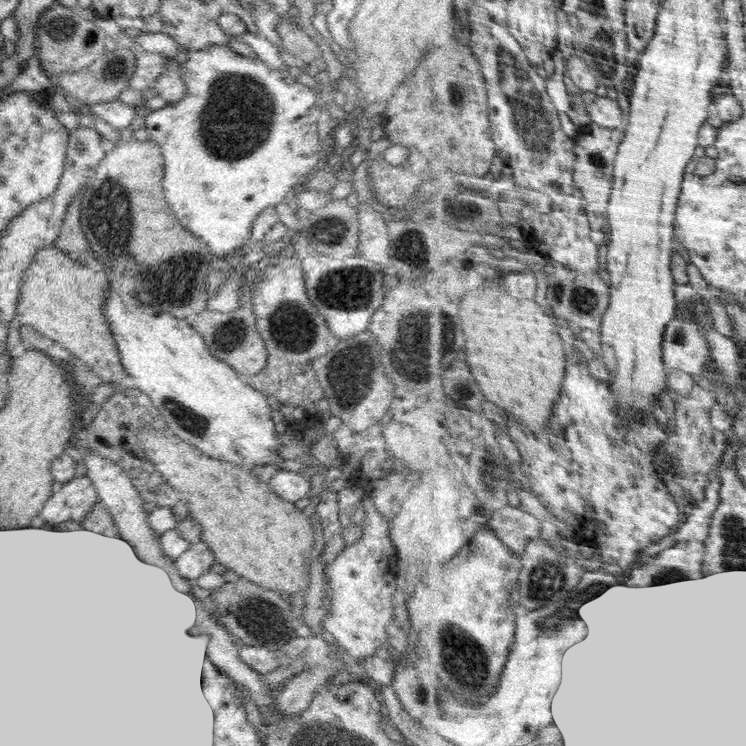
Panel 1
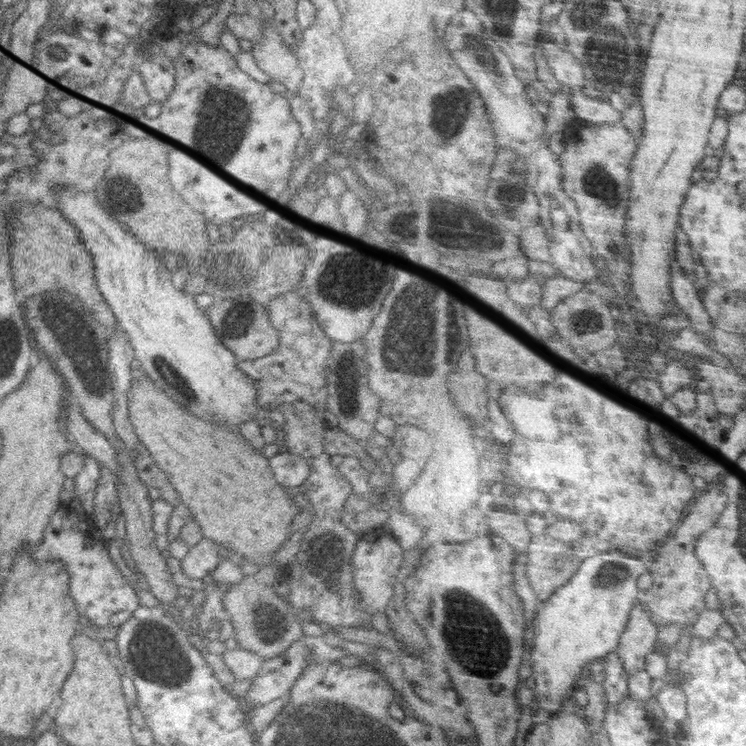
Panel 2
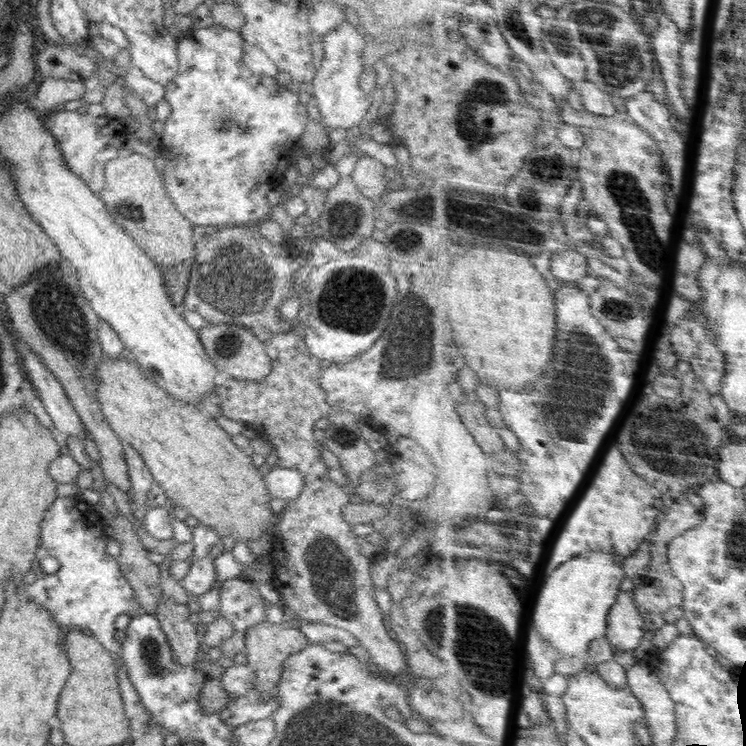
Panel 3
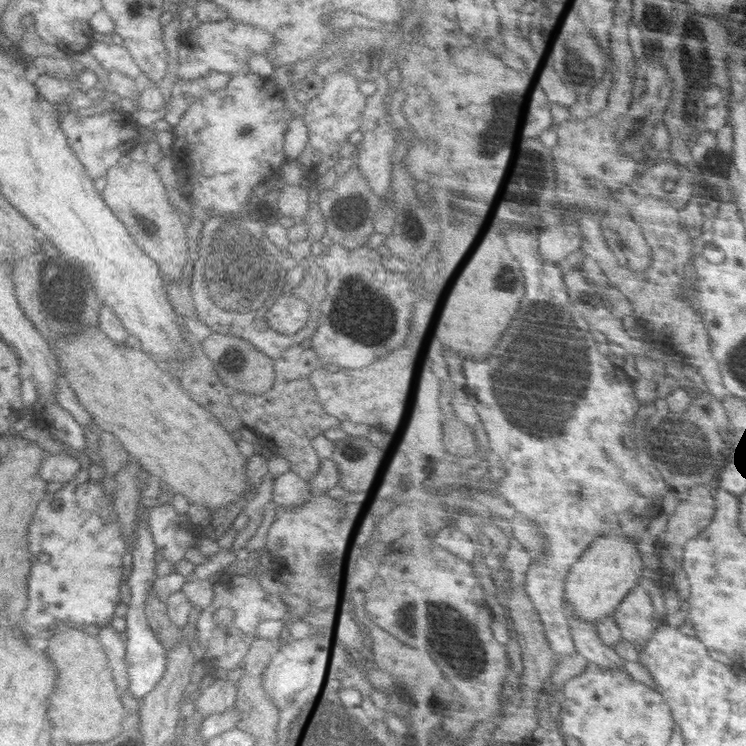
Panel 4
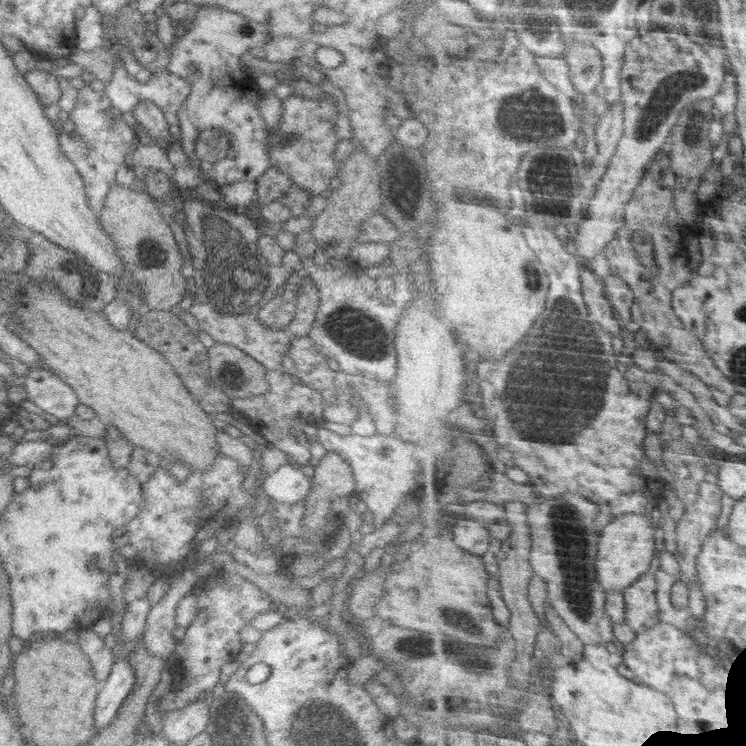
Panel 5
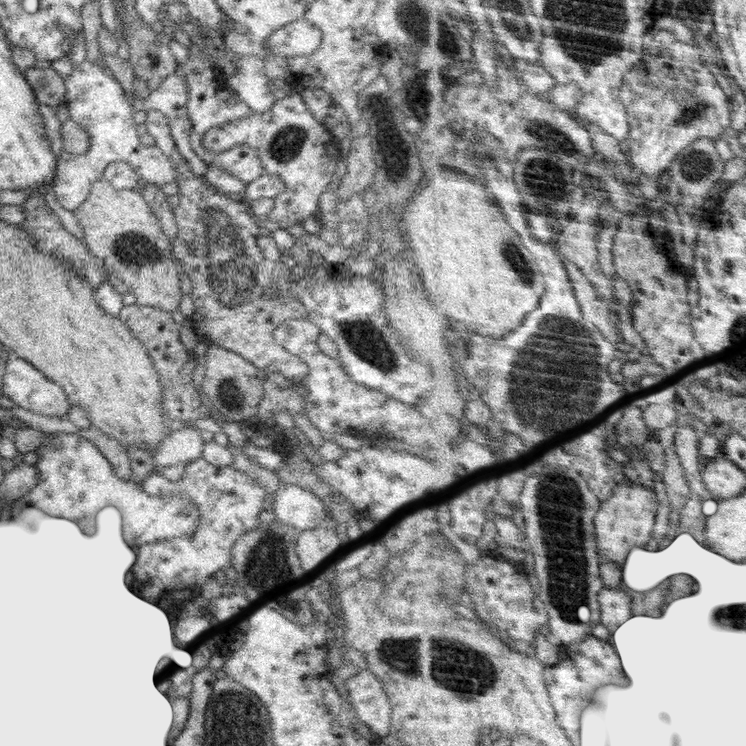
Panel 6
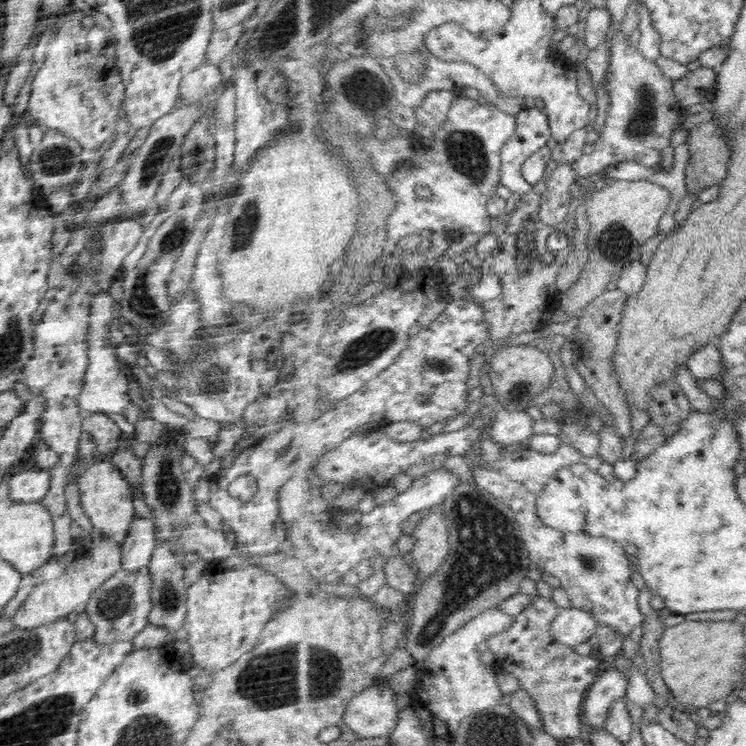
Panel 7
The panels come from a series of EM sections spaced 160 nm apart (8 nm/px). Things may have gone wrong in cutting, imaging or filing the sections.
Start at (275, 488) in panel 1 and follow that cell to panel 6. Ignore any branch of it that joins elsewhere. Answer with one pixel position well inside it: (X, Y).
(295, 507)

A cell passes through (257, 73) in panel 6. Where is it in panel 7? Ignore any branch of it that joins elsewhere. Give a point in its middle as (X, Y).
(519, 61)

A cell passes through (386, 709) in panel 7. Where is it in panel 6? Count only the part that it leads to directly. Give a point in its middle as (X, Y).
(372, 704)

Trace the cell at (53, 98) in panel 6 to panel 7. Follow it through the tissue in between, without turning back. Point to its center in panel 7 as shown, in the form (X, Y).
(696, 87)

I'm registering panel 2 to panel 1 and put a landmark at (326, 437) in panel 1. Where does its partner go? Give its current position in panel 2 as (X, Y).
(324, 424)

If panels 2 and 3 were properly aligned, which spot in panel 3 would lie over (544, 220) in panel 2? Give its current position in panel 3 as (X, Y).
(566, 210)

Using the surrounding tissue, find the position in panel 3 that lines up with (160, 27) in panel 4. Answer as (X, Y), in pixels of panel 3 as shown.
(157, 26)

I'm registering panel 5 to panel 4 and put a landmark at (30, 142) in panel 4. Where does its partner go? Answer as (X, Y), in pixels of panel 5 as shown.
(29, 149)

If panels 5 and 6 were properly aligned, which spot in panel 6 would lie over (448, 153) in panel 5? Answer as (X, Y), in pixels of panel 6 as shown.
(438, 151)

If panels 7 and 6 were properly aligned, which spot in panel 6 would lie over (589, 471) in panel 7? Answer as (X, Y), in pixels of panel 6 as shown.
(165, 482)

